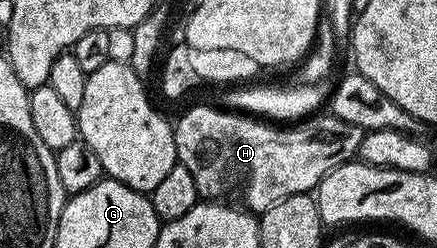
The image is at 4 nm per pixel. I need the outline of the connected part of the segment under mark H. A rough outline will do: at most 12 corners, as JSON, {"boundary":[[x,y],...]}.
{"boundary":[[231,109],[174,120],[200,200],[252,213],[314,192],[363,128]]}

